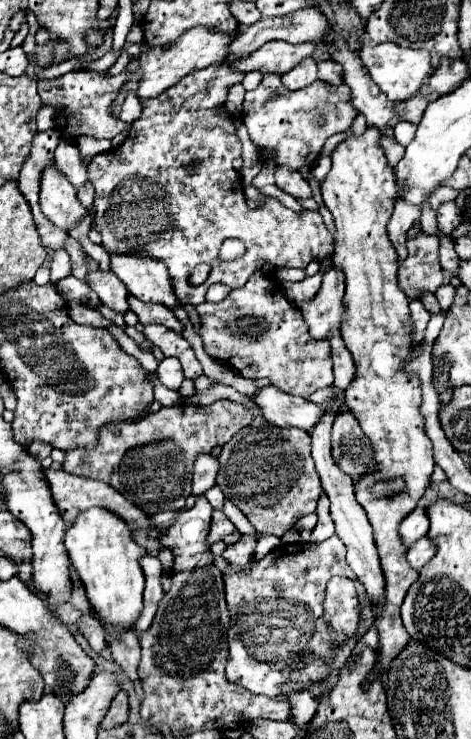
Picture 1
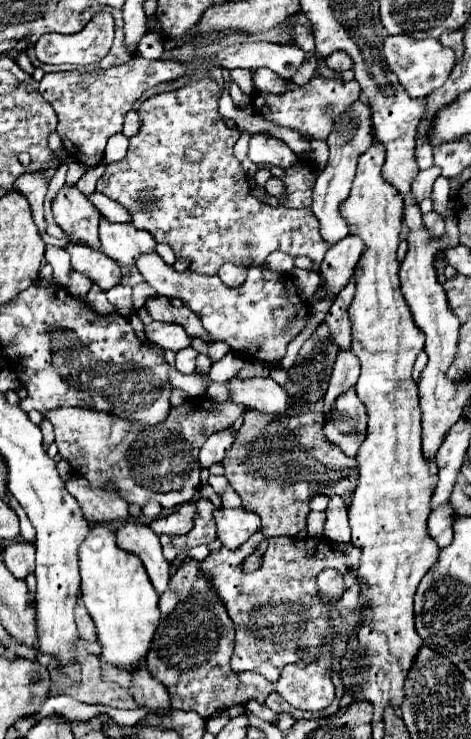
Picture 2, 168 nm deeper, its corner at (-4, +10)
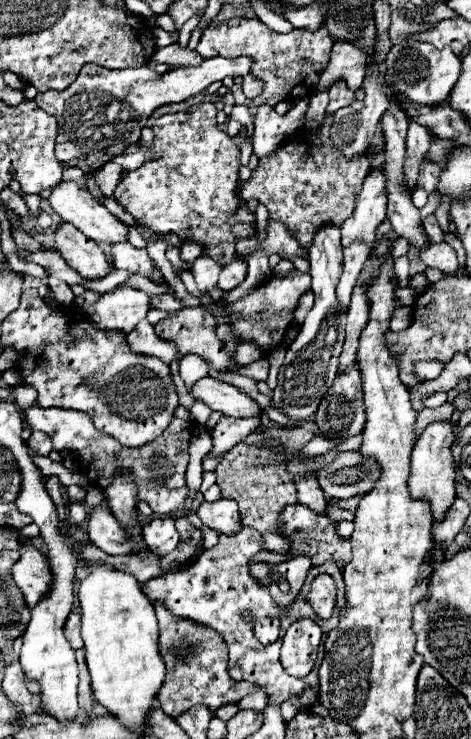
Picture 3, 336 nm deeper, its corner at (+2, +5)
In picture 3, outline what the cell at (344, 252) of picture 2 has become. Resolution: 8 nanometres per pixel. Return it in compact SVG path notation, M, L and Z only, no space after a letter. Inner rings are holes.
M375 167L373 173L369 173L363 181L361 193L357 195L353 215L341 225L341 245L347 247L353 241L361 239L371 247L375 241L375 229L383 223L383 219L385 219L385 177L381 177L381 167Z

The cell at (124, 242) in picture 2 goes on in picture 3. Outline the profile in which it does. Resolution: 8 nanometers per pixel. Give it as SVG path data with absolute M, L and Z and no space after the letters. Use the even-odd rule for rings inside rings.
M61 181L59 185L55 185L51 189L51 195L49 195L49 205L51 209L67 223L75 225L81 233L85 233L89 239L97 241L97 243L105 243L105 245L111 245L111 243L119 243L119 241L127 241L127 225L121 223L115 215L111 215L107 211L107 207L103 207L101 203L97 203L91 193L77 185L75 181Z

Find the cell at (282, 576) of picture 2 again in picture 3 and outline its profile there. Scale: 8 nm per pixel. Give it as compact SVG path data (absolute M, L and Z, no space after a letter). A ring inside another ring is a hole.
M243 527L235 535L219 535L219 543L213 549L205 549L201 553L201 557L189 569L179 571L179 573L165 573L161 577L153 577L153 579L149 579L149 581L145 581L141 585L141 591L149 597L149 601L165 603L165 607L173 615L185 617L185 619L193 619L197 623L213 627L225 639L225 643L229 647L229 675L235 681L245 679L245 681L257 683L261 689L267 691L269 703L281 705L285 699L289 699L293 695L299 695L305 687L313 687L315 691L319 689L317 671L319 671L319 665L321 665L321 659L323 659L323 649L319 649L319 657L315 661L315 667L313 667L313 671L307 677L303 677L303 679L289 677L285 673L285 669L281 667L281 663L279 663L281 639L283 639L287 627L291 623L303 619L303 617L309 617L323 629L323 635L327 637L327 633L337 627L339 611L345 607L345 595L343 595L345 593L345 585L343 585L343 573L339 571L337 563L327 561L327 563L323 563L319 567L311 567L311 571L307 575L307 581L305 581L301 593L297 595L297 601L291 605L289 611L281 611L273 603L273 599L269 595L269 589L265 585L261 585L249 573L249 557L253 557L259 549L261 549L261 533L257 533L255 529ZM321 573L331 575L335 585L337 585L337 603L335 603L335 609L333 609L333 619L317 617L315 611L311 609L311 605L305 601L305 593L309 593L313 579L317 575L321 575ZM245 609L249 609L253 617L281 617L279 639L275 643L261 645L257 641L257 637L253 635L253 623L243 619L243 611Z

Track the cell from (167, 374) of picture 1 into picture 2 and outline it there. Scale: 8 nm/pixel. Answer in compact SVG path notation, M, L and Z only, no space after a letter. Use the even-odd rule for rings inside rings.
M189 346L189 348L183 348L175 354L175 368L181 372L181 374L193 374L195 372L195 356L197 352Z

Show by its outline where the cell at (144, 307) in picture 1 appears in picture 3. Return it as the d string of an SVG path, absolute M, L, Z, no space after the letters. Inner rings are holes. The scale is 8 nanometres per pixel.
M185 307L185 309L181 309L181 311L177 311L177 313L171 313L171 315L169 315L167 319L163 319L161 323L157 323L157 325L155 325L155 331L157 331L157 335L159 335L161 339L175 343L179 355L189 355L189 353L199 355L199 357L203 357L207 363L211 363L211 367L213 367L217 373L235 371L235 369L237 369L237 363L235 363L235 359L233 359L233 353L229 353L229 351L225 349L223 341L213 333L215 327L217 327L217 321L215 321L215 317L213 317L209 311L205 311L203 307L197 307L197 309L195 309L195 307Z

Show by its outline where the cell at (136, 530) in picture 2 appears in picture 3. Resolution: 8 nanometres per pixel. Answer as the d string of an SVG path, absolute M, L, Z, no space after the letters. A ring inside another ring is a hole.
M97 505L89 513L87 533L91 543L109 555L129 555L133 553L133 541L127 539L125 529L113 517L109 505Z

